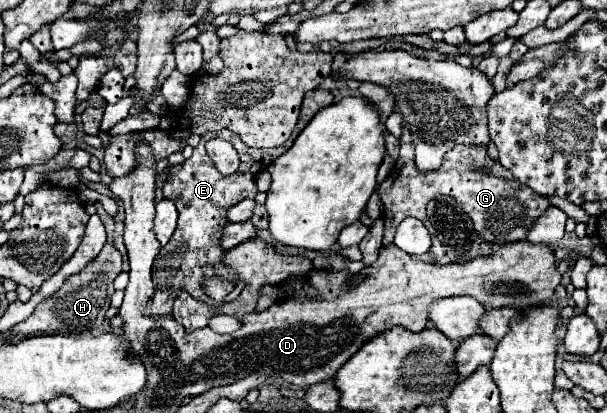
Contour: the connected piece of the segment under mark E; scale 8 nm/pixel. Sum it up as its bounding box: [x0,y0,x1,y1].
[150,88,334,316]

